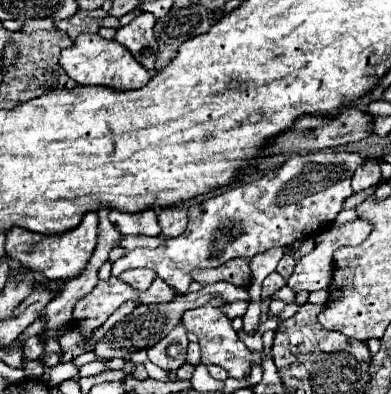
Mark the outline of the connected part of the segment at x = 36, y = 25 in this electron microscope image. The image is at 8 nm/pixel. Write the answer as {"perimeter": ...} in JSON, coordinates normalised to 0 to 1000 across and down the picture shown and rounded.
{"perimeter":[[[118,43],[107,48],[82,48],[77,61],[66,61],[54,81],[79,84],[95,76],[133,76],[138,69],[138,51],[130,43]]]}

